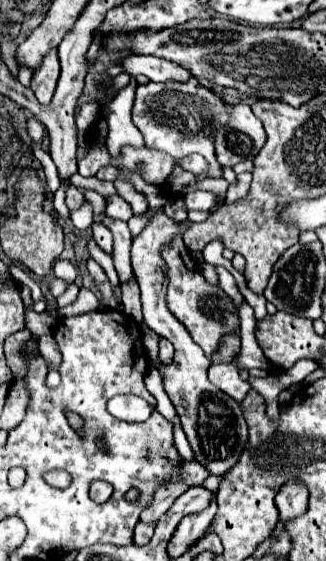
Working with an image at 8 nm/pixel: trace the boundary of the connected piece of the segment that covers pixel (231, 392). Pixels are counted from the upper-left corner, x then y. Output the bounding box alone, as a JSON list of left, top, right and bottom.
[209,353,251,403]

